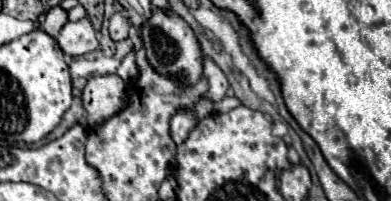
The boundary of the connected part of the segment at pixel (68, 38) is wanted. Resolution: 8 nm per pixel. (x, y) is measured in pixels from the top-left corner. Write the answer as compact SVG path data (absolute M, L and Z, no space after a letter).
M88 18L64 24L64 28L56 40L58 40L62 52L68 56L82 56L82 54L94 52L98 48L96 30L92 28L92 22Z

